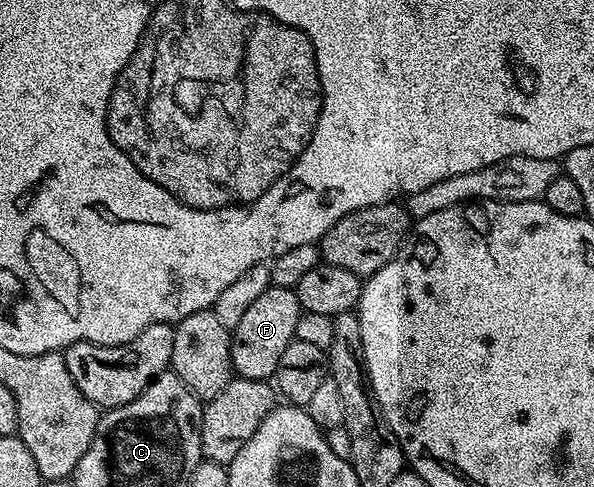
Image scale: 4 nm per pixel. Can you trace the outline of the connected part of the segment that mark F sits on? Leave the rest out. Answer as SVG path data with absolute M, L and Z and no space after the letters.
M276 288L265 290L244 317L231 332L231 366L236 377L244 380L270 381L277 370L277 362L281 362L281 354L285 354L285 346L295 339L297 322L301 315L299 299L294 288Z

